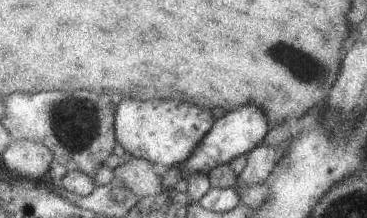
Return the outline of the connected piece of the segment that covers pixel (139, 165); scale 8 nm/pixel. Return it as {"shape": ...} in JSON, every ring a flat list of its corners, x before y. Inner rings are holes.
{"shape":[[134,157,128,163,118,166,115,174,142,198,162,194,166,190,156,164,145,158]]}

